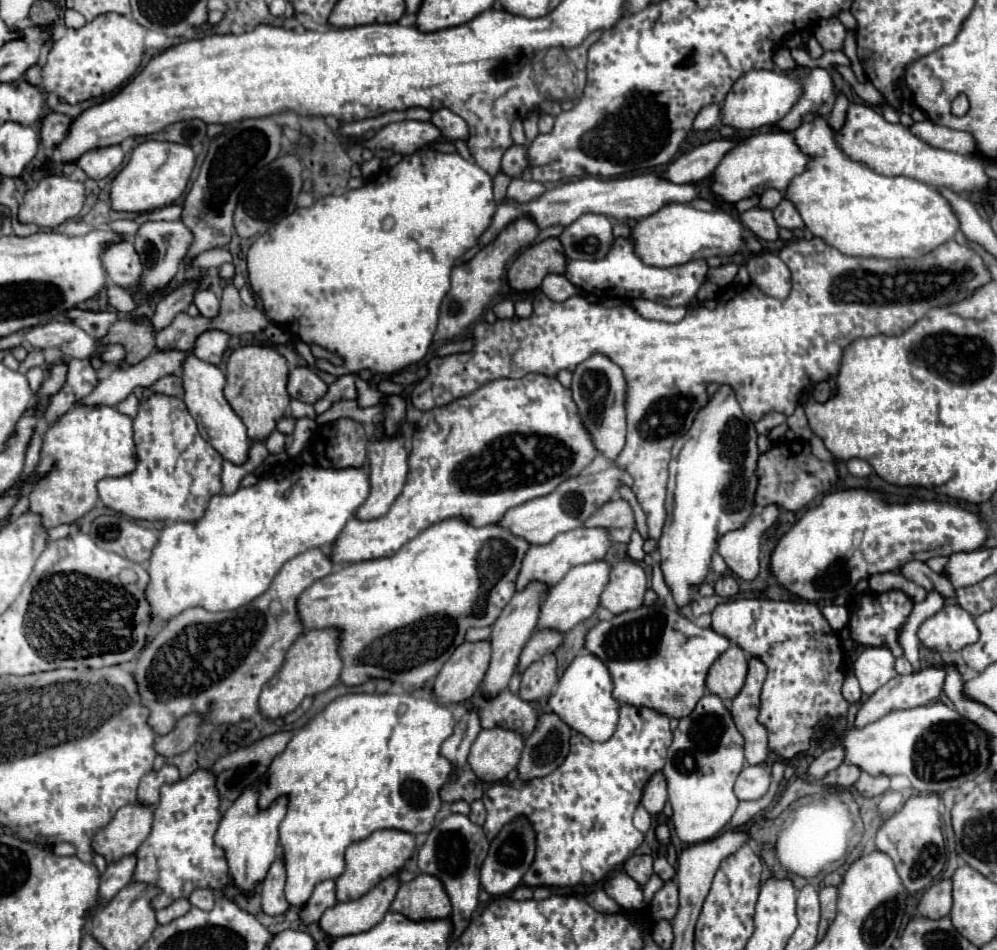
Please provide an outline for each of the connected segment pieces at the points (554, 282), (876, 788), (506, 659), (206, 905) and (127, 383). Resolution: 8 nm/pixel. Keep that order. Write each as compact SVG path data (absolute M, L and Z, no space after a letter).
M547 275L543 279L541 291L553 301L565 301L569 295L579 293L579 289L565 275Z
M861 773L861 777L855 781L855 791L859 795L865 795L865 797L875 797L875 795L881 795L889 789L889 777L885 775L879 775L879 777L873 777L869 773Z
M531 583L529 587L525 587L523 591L513 595L513 599L507 603L503 613L499 615L499 619L493 623L491 639L489 639L489 643L491 643L491 663L489 663L489 669L487 669L485 677L483 677L483 683L481 683L479 691L477 691L477 695L485 695L487 699L491 699L493 695L499 695L503 689L507 689L507 683L509 683L511 675L515 673L519 653L521 653L523 645L529 641L529 637L533 635L537 615L539 615L539 603L541 603L541 599L545 595L547 595L545 585Z
M195 889L191 895L189 895L189 903L203 909L203 911L209 911L213 907L213 891L211 889Z
M153 351L147 359L137 365L115 369L107 379L101 379L97 387L77 401L77 405L109 405L117 407L135 387L151 387L167 375L181 373L181 363L187 353L181 351Z

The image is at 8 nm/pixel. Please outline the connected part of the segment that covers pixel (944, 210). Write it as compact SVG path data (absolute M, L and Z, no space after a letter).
M827 117L803 123L791 135L809 161L805 171L789 183L783 197L797 207L805 227L815 237L845 255L877 259L919 259L953 239L959 229L957 217L935 187L909 177L885 177L851 161L835 145Z

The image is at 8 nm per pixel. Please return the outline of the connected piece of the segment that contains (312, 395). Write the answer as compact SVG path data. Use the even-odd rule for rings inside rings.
M297 367L289 373L287 391L291 399L299 399L303 403L315 403L325 395L327 385L309 367Z

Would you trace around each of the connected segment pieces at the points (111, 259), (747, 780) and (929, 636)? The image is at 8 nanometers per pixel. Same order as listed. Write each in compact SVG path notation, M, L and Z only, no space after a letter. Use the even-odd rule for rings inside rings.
M123 239L117 243L105 245L101 253L101 263L111 283L119 287L139 287L141 261L131 241Z
M745 765L735 783L735 795L743 801L761 799L771 785L771 775L761 765Z
M945 605L937 615L923 621L917 631L923 647L939 653L955 653L979 639L973 617L957 605Z

